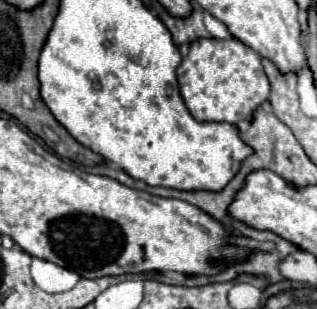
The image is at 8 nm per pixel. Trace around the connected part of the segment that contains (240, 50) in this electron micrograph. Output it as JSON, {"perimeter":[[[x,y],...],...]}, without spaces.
{"perimeter":[[[236,38],[194,40],[188,54],[182,58],[176,74],[184,104],[198,122],[236,124],[240,120],[246,120],[268,98],[270,92],[270,84],[260,64],[260,56]]]}

